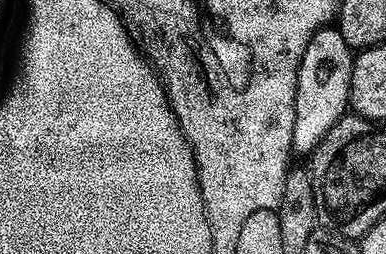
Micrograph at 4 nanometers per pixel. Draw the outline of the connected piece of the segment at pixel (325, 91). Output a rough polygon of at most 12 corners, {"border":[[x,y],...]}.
{"border":[[318,29],[299,64],[290,148],[310,155],[348,112],[353,51]]}

